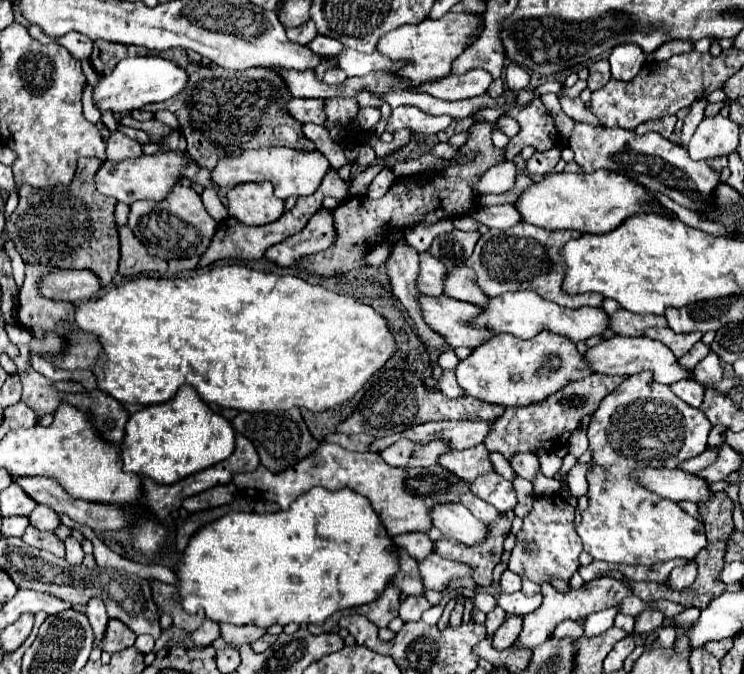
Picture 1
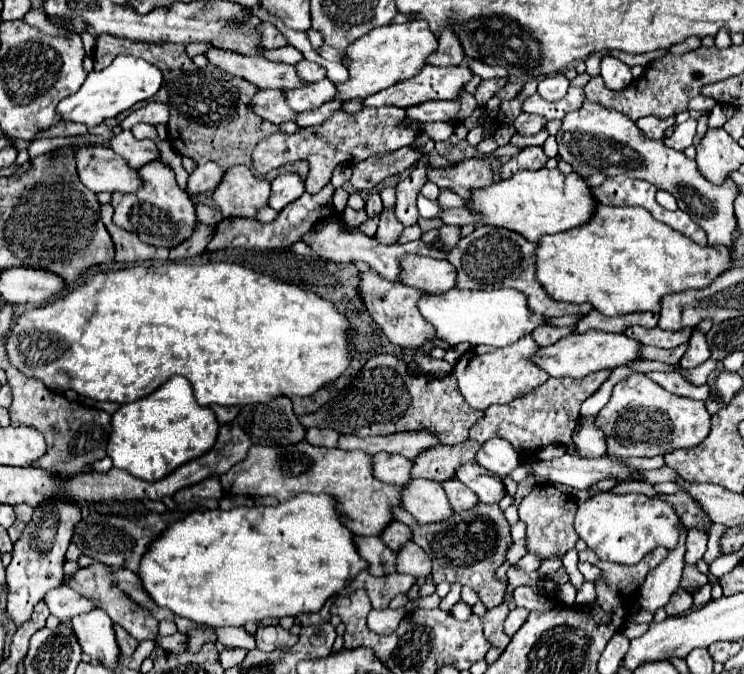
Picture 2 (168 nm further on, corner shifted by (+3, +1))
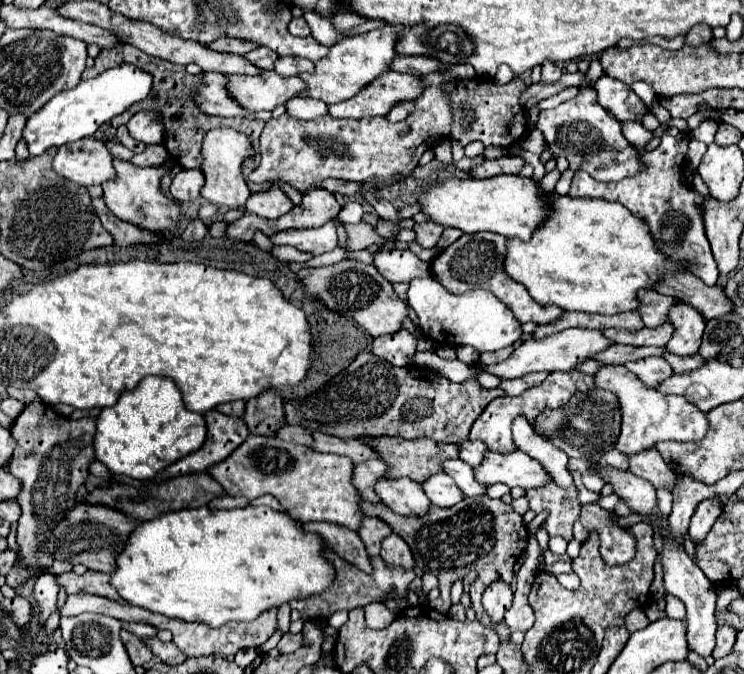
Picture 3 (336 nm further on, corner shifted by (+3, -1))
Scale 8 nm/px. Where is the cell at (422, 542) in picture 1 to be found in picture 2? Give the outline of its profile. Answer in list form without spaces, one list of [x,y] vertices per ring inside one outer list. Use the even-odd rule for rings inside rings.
[[[395,521],[395,525],[391,525],[391,529],[383,531],[381,539],[383,539],[383,543],[387,543],[389,549],[399,551],[405,543],[409,543],[413,539],[413,533],[411,533],[411,529],[407,525]]]

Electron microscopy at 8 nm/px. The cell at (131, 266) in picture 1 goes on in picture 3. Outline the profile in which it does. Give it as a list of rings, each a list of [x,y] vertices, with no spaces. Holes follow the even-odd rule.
[[[93,199],[93,207],[97,211],[97,217],[101,221],[101,225],[113,235],[115,243],[119,245],[135,245],[135,243],[153,243],[159,237],[155,237],[155,233],[147,231],[147,229],[139,229],[133,223],[121,221],[115,215],[111,215],[111,211],[107,211],[107,205],[103,203],[103,199]]]

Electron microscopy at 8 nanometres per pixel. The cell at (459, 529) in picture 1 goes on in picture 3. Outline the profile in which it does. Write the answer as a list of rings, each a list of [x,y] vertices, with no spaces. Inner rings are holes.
[[[383,477],[375,483],[375,493],[397,515],[423,515],[431,505],[427,495],[423,495],[423,487],[411,479]]]

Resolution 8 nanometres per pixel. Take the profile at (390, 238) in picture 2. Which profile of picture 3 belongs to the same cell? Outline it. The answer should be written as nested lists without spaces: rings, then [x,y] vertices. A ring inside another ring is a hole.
[[[433,85],[415,99],[415,109],[407,119],[389,123],[385,117],[367,119],[331,119],[321,115],[309,121],[281,115],[265,123],[261,133],[261,163],[249,175],[253,183],[289,183],[297,191],[305,191],[323,179],[343,179],[359,183],[359,195],[377,211],[379,217],[399,221],[397,207],[381,197],[383,185],[393,185],[413,173],[421,155],[439,139],[449,137],[451,109],[439,85]],[[409,127],[407,135],[401,131]]]

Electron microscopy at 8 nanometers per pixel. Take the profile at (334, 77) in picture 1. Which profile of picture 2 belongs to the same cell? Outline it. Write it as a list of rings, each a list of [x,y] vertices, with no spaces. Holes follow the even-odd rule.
[[[303,59],[303,61],[301,61],[299,65],[295,65],[295,67],[299,69],[301,77],[303,77],[305,81],[309,81],[309,83],[321,81],[321,79],[325,79],[325,75],[327,75],[327,71],[325,71],[321,65],[311,63],[311,61],[307,61],[307,59]]]

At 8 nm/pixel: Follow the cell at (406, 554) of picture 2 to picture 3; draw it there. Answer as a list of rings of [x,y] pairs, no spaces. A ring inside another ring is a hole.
[[[391,533],[389,537],[385,537],[381,541],[381,557],[387,565],[397,565],[397,567],[407,567],[413,569],[415,561],[411,555],[411,549],[407,547],[407,543],[403,543],[403,539],[399,539],[399,535]]]

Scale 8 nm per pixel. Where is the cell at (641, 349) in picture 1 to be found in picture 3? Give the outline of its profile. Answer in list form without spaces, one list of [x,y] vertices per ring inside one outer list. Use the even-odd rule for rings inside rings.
[[[565,329],[561,333],[543,337],[543,339],[527,339],[523,341],[511,355],[509,359],[495,363],[495,365],[485,365],[485,371],[499,377],[499,379],[517,379],[517,377],[525,377],[527,373],[533,371],[573,371],[573,367],[581,361],[591,359],[595,353],[607,349],[611,345],[611,341],[607,337],[603,337],[601,331],[591,331],[591,329]]]

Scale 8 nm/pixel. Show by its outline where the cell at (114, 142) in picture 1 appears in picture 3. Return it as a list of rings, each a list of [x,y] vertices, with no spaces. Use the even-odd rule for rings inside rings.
[[[147,145],[143,153],[133,155],[131,163],[137,167],[161,167],[167,159],[167,149],[163,145]]]

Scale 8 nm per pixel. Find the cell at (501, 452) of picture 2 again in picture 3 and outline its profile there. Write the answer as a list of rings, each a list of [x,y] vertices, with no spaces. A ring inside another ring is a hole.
[[[459,441],[459,459],[463,459],[465,463],[469,463],[471,467],[479,465],[479,459],[483,459],[483,453],[487,451],[487,447],[483,447],[483,443],[479,441]]]

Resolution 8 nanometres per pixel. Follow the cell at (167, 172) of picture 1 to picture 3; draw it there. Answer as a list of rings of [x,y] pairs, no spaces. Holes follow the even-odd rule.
[[[93,137],[59,147],[53,159],[53,169],[57,175],[85,187],[101,185],[115,177],[111,153],[99,139]]]

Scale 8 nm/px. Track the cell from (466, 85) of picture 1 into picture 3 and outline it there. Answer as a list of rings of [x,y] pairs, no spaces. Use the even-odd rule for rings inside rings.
[[[387,71],[373,79],[363,91],[359,91],[355,97],[341,101],[337,105],[329,105],[327,113],[335,119],[339,117],[353,117],[363,119],[371,115],[387,115],[389,109],[407,99],[413,101],[423,93],[421,81],[415,75],[399,75],[395,71]]]

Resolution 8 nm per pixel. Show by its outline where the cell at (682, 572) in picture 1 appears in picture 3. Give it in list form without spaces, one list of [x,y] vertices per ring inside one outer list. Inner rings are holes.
[[[711,497],[711,499],[705,499],[697,505],[693,517],[691,517],[691,523],[689,523],[689,535],[693,537],[693,541],[697,543],[699,539],[703,539],[709,529],[713,527],[713,523],[717,521],[717,517],[721,515],[721,499],[719,497]]]

